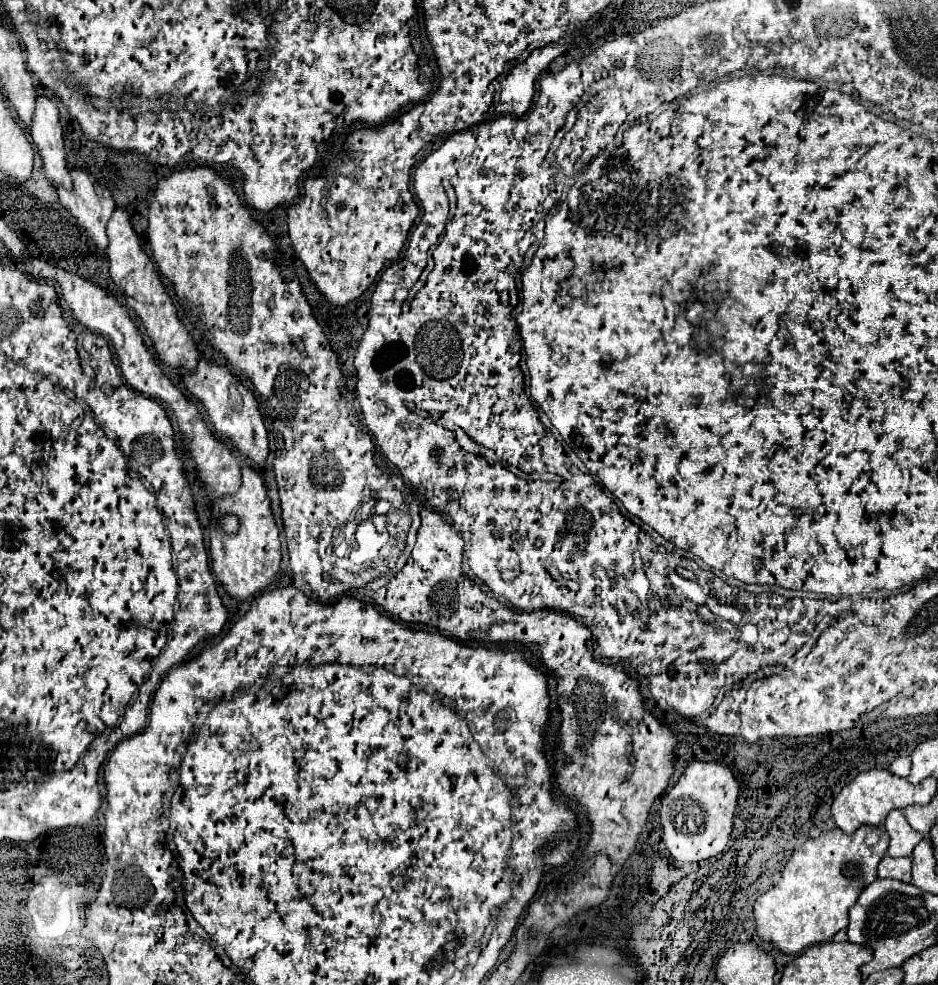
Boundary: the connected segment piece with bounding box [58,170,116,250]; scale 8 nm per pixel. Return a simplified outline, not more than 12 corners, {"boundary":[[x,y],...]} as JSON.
{"boundary":[[70,170],[74,188],[58,188],[78,226],[108,248],[116,204],[92,176]]}

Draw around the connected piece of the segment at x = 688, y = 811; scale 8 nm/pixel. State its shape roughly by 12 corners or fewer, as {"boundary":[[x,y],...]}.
{"boundary":[[720,762],[686,764],[660,824],[680,862],[720,854],[740,784]]}

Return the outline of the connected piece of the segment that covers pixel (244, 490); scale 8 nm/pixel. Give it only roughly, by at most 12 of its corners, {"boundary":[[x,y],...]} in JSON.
{"boundary":[[262,478],[216,502],[240,532],[210,530],[212,570],[236,602],[280,568],[280,532]]}

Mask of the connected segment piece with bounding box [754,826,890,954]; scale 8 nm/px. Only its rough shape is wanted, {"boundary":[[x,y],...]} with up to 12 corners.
{"boundary":[[882,826],[808,838],[754,902],[786,954],[830,940],[890,838]]}

